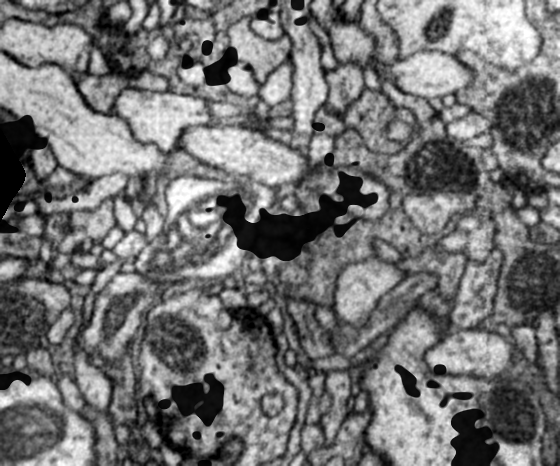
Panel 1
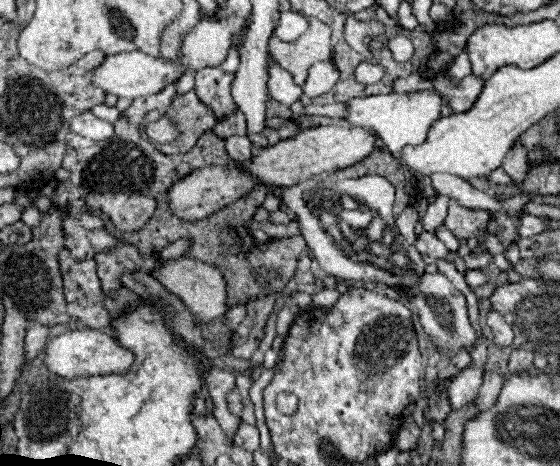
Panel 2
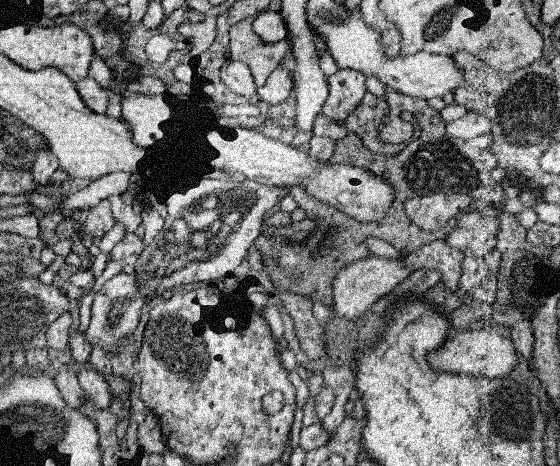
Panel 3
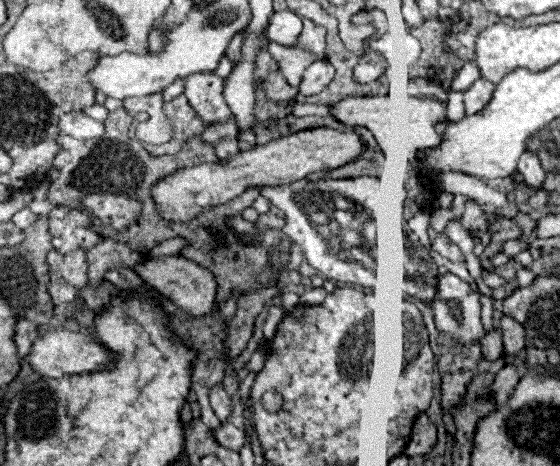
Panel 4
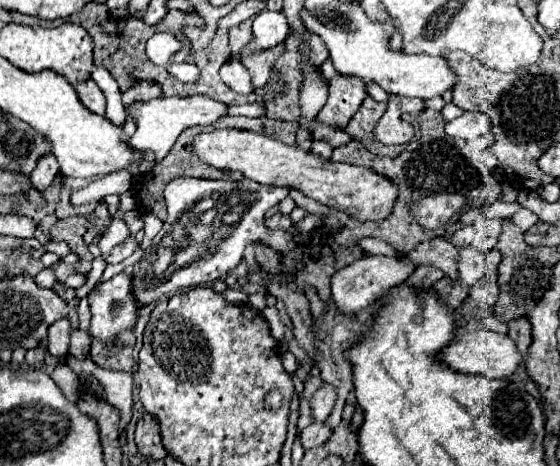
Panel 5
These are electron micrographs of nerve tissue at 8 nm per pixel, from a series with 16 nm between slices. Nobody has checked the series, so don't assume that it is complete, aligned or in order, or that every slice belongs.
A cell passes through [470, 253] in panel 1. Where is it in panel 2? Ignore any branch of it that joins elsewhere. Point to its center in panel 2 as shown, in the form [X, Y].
[74, 239]

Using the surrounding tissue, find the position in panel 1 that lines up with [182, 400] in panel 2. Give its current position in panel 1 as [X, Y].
[377, 400]

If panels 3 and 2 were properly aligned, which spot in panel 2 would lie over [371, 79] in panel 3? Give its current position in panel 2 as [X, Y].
[188, 79]

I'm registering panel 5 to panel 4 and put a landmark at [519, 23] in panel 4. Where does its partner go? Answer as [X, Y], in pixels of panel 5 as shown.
[48, 23]

